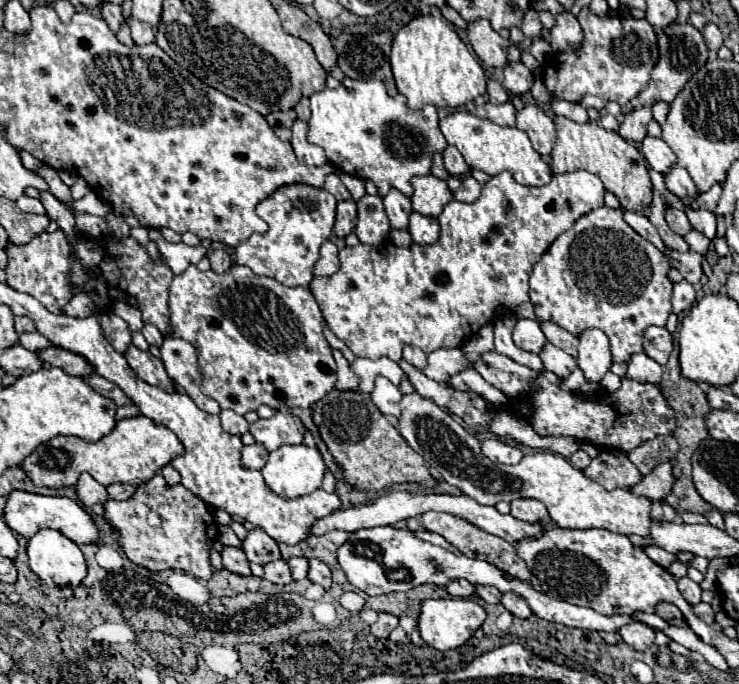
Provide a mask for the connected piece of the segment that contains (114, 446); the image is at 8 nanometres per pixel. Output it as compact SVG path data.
M138 415L118 421L110 435L92 443L80 437L58 435L46 445L40 445L32 455L28 455L22 467L36 485L44 487L72 487L84 471L88 471L104 487L112 483L140 485L150 481L162 467L170 465L172 459L182 453L184 445L168 427L154 423L144 415Z

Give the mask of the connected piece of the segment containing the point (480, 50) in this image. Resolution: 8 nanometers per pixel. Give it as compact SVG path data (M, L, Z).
M480 19L476 23L468 23L468 41L482 63L490 67L504 67L508 63L506 53L510 47L508 39L502 39L492 27L490 21Z

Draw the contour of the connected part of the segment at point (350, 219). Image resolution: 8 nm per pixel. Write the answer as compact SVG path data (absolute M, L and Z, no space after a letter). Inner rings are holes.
M340 201L336 209L336 223L334 223L334 235L346 237L356 227L356 203L354 201Z

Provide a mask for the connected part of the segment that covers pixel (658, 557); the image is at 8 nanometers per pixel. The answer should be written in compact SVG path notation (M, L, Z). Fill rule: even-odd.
M646 547L644 549L646 551L646 555L654 561L654 563L658 563L658 565L662 565L664 569L668 569L678 557L674 555L674 553L666 553L666 551L662 551L662 549L658 549L658 547Z

